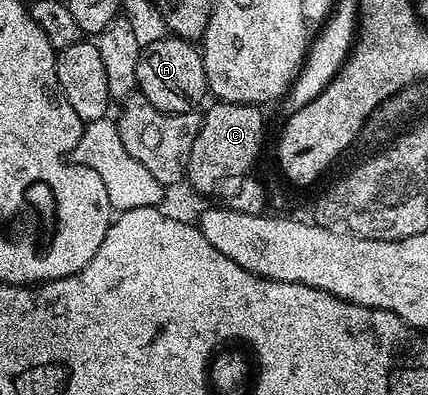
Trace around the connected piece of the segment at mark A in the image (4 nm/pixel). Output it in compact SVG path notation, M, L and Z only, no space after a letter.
M179 36L165 37L141 50L138 59L137 90L160 112L181 115L193 111L208 95L208 78L201 50Z

